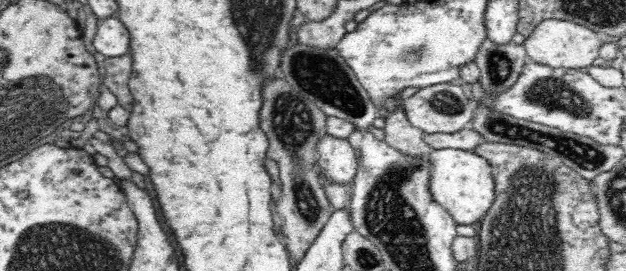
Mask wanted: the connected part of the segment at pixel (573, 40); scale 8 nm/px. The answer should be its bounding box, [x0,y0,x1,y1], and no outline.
[523,19,607,69]

